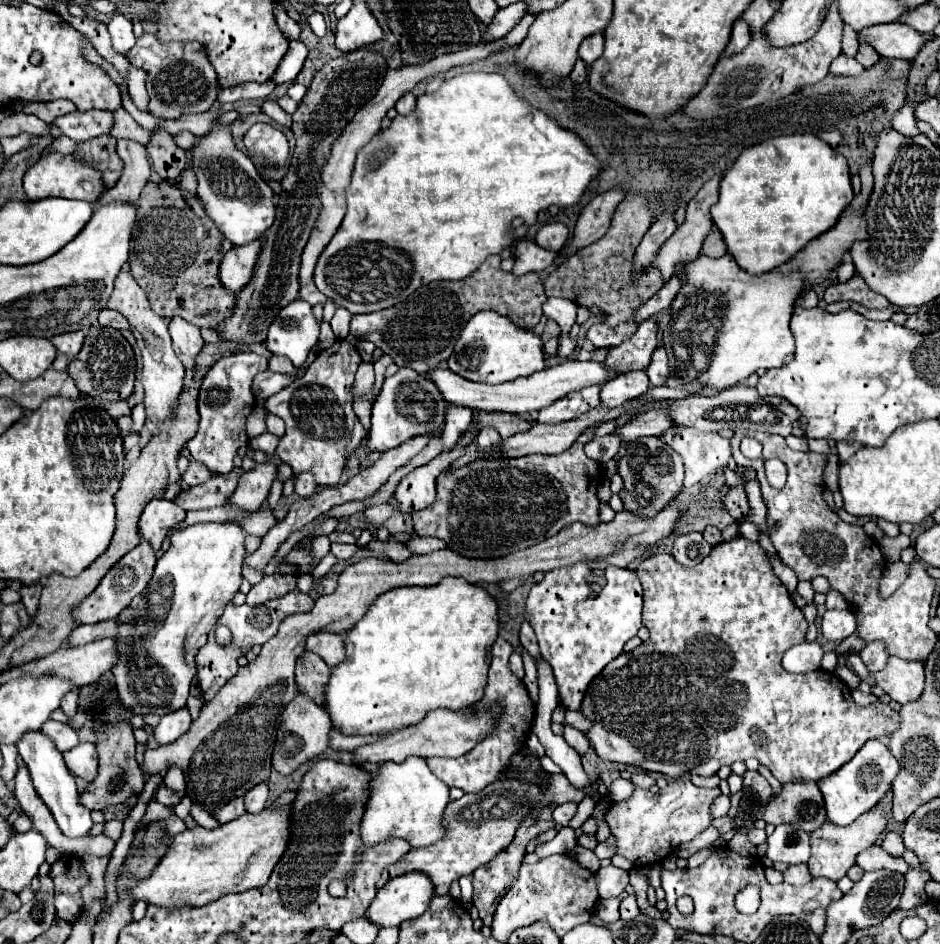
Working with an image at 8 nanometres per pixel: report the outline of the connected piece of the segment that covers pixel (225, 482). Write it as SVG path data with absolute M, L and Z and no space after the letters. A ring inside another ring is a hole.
M233 468L225 476L213 476L205 484L191 486L185 492L179 492L175 502L183 510L203 510L203 508L215 508L229 504L229 498L233 496L233 490L239 480L239 468Z

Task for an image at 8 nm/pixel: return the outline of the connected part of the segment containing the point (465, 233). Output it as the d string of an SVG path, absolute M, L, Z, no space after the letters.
M465 72L459 76L453 76L443 82L443 86L437 92L425 92L417 98L417 108L409 116L397 116L389 128L379 130L359 152L357 162L353 170L351 184L347 188L347 212L345 218L335 232L333 240L323 250L317 268L315 268L315 286L331 298L335 304L347 308L351 314L369 314L383 308L389 308L393 304L399 304L413 294L423 284L429 284L433 280L461 280L471 276L489 254L501 254L501 250L515 244L515 228L513 220L521 218L525 226L531 226L537 222L537 214L541 210L547 210L551 204L559 208L575 206L581 196L585 194L589 182L601 172L601 162L591 152L591 148L583 142L581 136L577 136L573 130L567 130L557 124L555 118L547 116L543 110L531 106L527 98L517 94L507 78L503 74L495 72Z

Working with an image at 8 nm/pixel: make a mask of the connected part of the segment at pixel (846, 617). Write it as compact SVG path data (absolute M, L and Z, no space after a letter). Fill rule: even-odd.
M827 610L821 632L829 642L841 642L855 632L855 616L851 610Z

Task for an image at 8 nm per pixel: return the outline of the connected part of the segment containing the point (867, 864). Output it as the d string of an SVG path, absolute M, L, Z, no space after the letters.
M871 846L865 852L861 852L857 856L857 864L863 870L879 870L879 868L887 868L887 870L895 870L905 874L909 870L909 864L902 857L889 856L887 852L883 852L879 846Z

